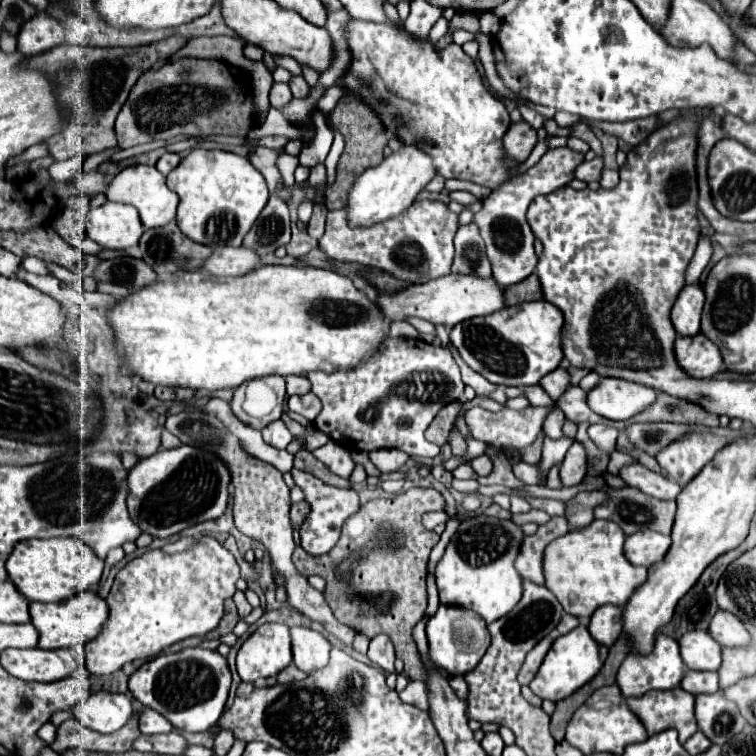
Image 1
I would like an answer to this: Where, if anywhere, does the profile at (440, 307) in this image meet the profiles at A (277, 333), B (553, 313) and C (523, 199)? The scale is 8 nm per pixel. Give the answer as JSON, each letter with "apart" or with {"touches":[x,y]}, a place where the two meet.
{"A":{"touches":[381,311]},"B":{"touches":[478,316]},"C":{"touches":[497,281]}}

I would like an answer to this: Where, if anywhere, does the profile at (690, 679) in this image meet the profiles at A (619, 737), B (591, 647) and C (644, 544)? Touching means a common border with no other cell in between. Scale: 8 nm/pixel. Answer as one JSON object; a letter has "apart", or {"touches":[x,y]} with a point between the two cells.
{"A":"apart","B":"apart","C":"apart"}

